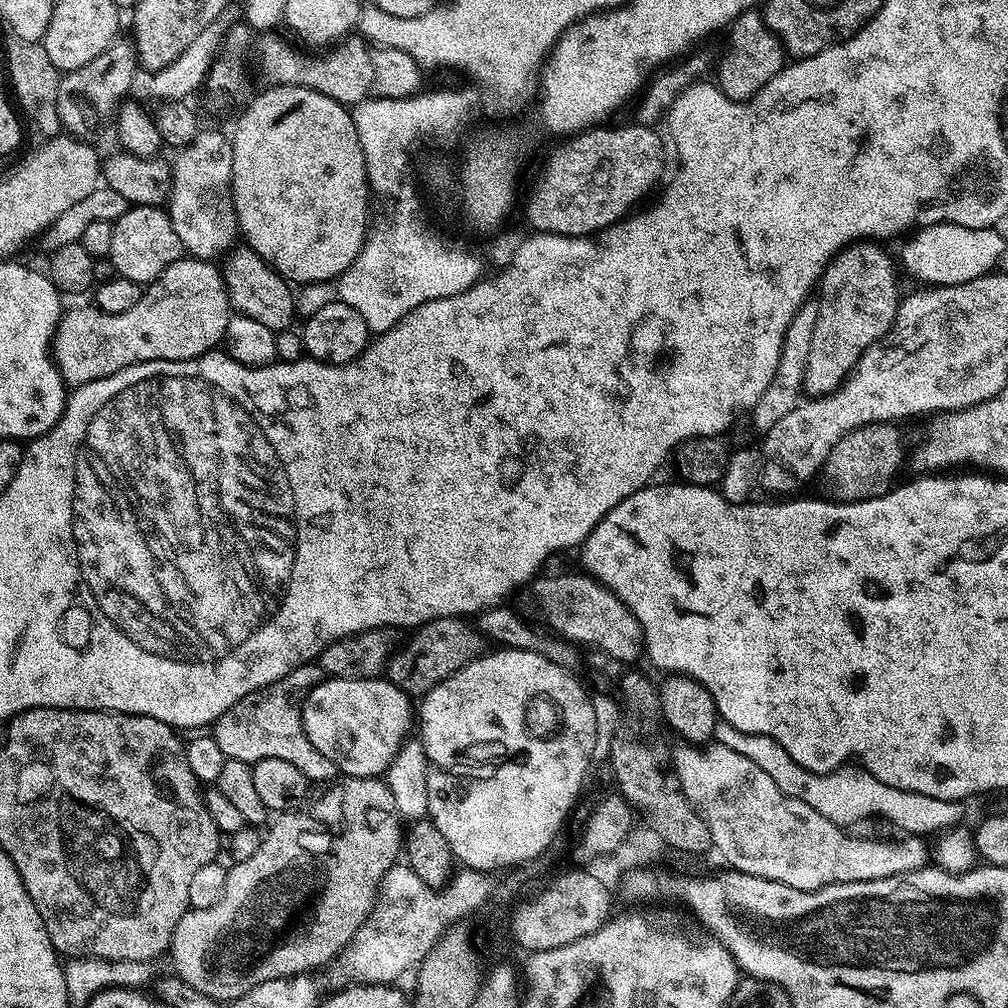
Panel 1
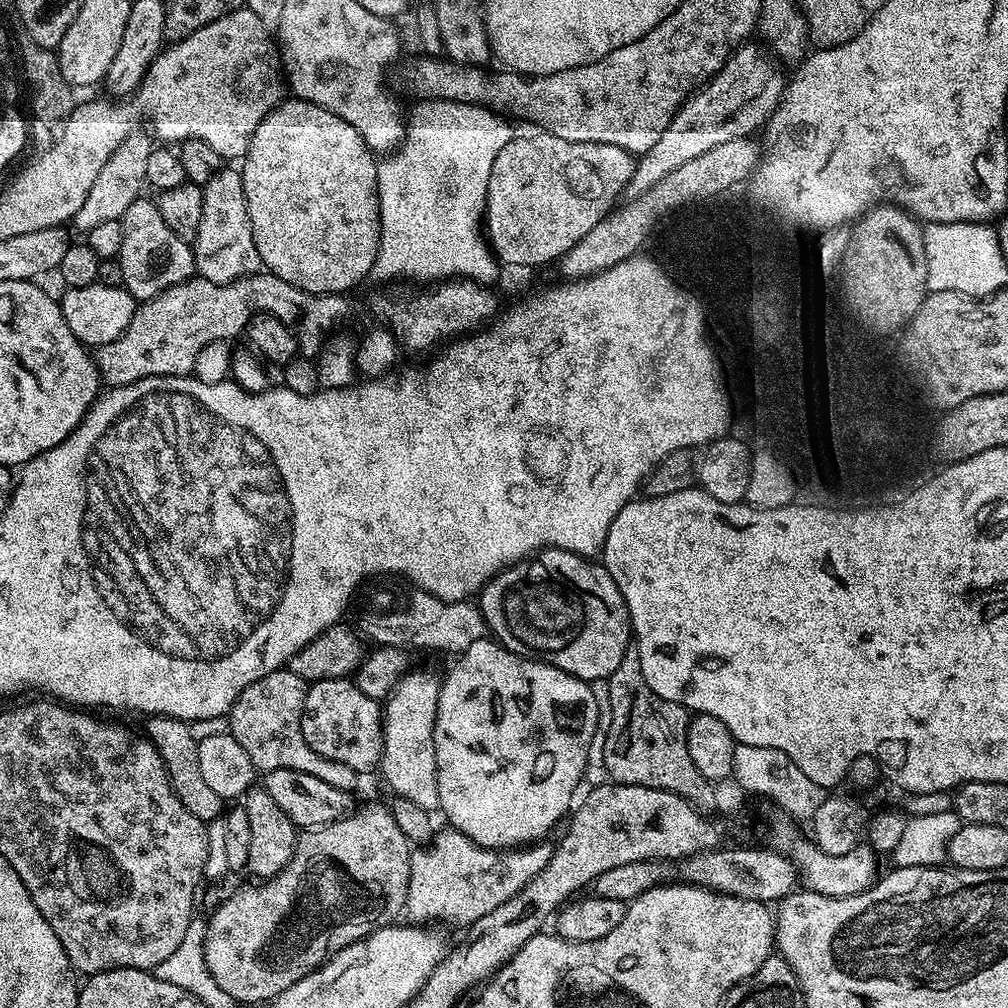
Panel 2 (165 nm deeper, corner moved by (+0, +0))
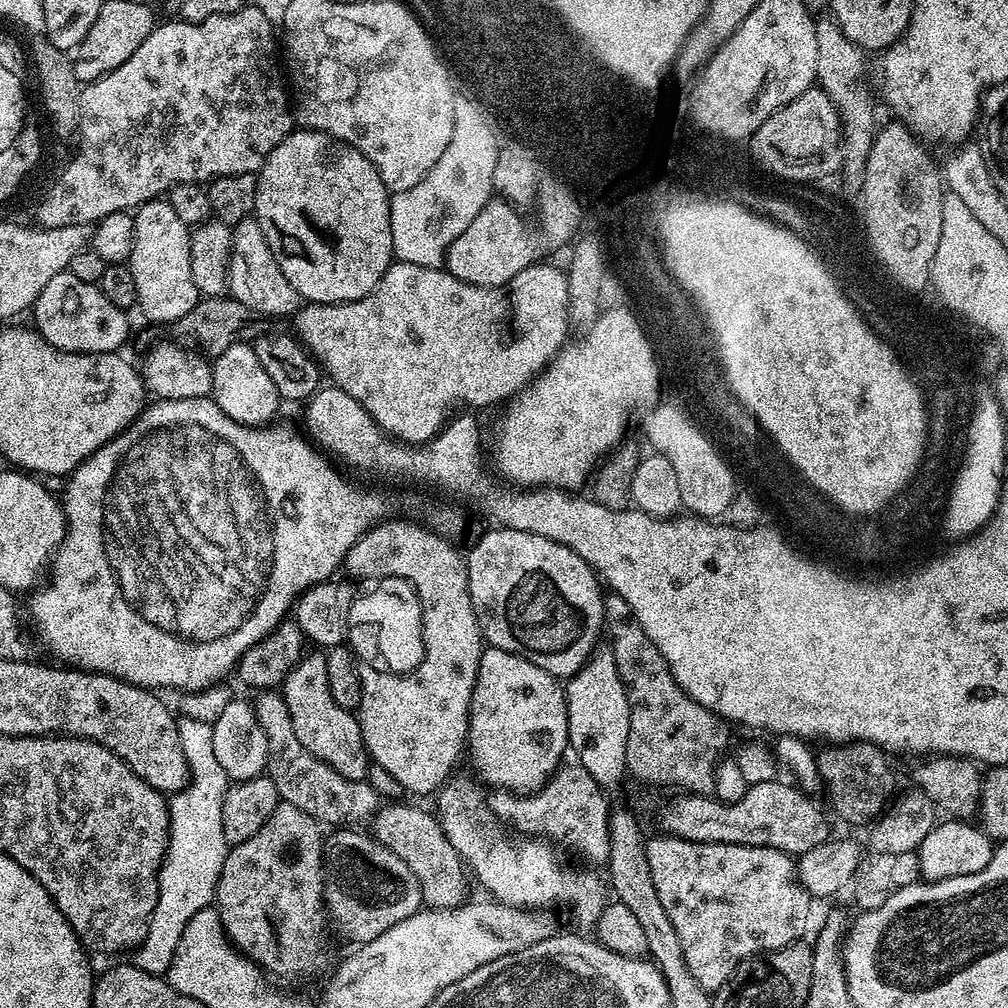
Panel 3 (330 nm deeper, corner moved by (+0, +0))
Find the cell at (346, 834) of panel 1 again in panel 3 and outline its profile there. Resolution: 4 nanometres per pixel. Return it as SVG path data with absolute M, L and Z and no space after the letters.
M336 830L324 841L324 902L326 905L326 916L329 921L336 923L336 928L348 940L353 940L353 945L359 946L378 938L390 926L402 922L407 916L413 916L415 912L421 911L422 901L420 899L420 887L418 878L386 846L382 846L371 835L363 836L360 830Z

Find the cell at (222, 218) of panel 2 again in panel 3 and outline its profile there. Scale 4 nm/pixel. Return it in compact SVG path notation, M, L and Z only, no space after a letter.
M254 218L238 222L232 228L232 256L228 260L227 291L232 299L242 302L249 313L261 312L264 316L295 317L302 307L302 298L286 282L286 274L282 274L282 266L274 262L274 254L270 254L270 246L266 246L266 234L262 234L262 226Z

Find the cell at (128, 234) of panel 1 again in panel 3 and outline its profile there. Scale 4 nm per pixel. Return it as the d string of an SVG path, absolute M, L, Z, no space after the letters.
M157 198L148 200L134 212L134 246L130 250L130 258L126 262L130 274L134 274L134 290L136 291L136 308L148 320L156 324L175 325L181 320L202 298L198 286L194 286L194 274L190 272L190 238L192 233L189 225L174 214L174 206L168 204L167 199Z

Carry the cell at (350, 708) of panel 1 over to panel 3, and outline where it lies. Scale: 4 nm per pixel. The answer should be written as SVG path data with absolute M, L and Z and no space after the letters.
M320 650L312 651L314 652L301 655L294 670L286 674L282 685L286 710L290 710L290 722L294 722L294 734L298 734L298 742L302 742L302 746L306 746L306 750L310 750L314 758L338 770L342 778L367 780L370 757L359 719L349 709L334 702L334 694L330 694L330 682L326 674L326 655Z

